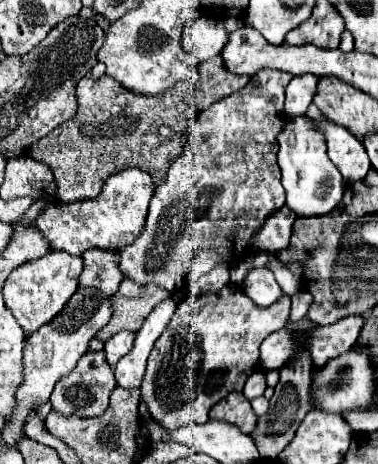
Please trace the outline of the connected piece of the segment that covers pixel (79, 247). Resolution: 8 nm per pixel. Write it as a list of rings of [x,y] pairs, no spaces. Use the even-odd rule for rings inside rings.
[[[128,168],[110,176],[96,200],[82,200],[70,204],[48,200],[44,204],[44,210],[38,214],[34,226],[40,230],[52,250],[64,250],[72,256],[80,256],[88,248],[104,248],[118,252],[124,246],[132,244],[132,240],[136,240],[142,232],[152,194],[152,176],[138,168]]]

